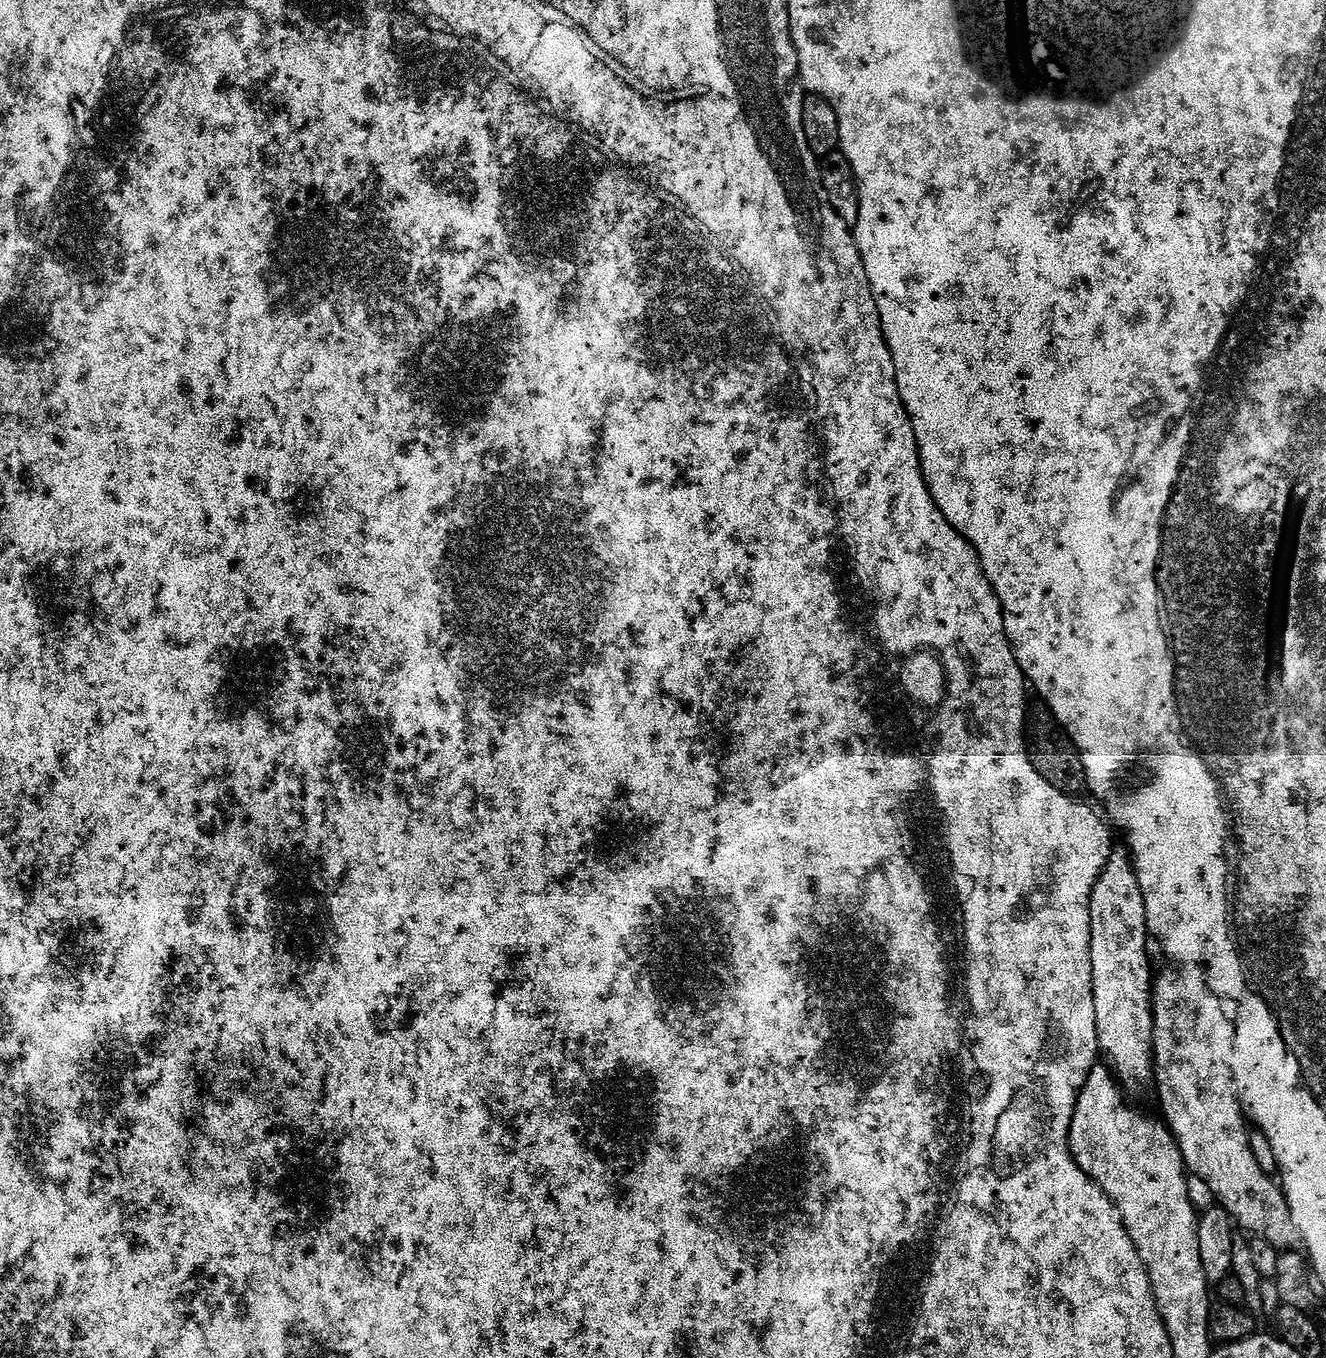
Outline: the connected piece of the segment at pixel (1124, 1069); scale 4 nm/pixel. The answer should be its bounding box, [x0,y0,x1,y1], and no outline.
[1090,846,1154,1081]

